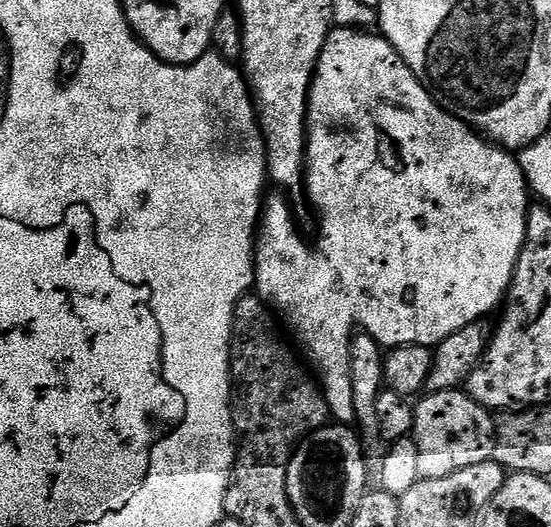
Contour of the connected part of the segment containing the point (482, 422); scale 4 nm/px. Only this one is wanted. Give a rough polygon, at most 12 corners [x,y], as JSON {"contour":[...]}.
{"contour":[[465,391],[414,404],[421,479],[493,457],[494,416]]}

